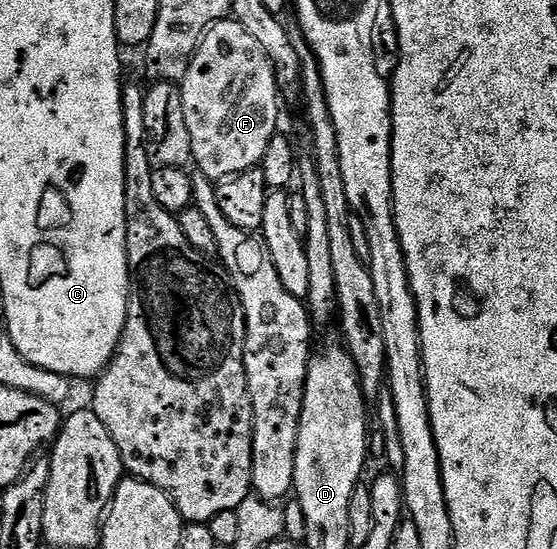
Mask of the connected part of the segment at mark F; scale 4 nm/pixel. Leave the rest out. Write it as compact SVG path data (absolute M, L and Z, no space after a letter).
M234 20L215 22L204 34L196 55L192 58L190 68L184 81L179 83L182 96L182 112L186 112L186 128L190 128L192 145L192 162L195 169L207 178L219 180L233 178L247 170L257 169L266 152L266 144L278 132L280 122L280 101L282 95L276 88L274 68L258 48L257 42Z

